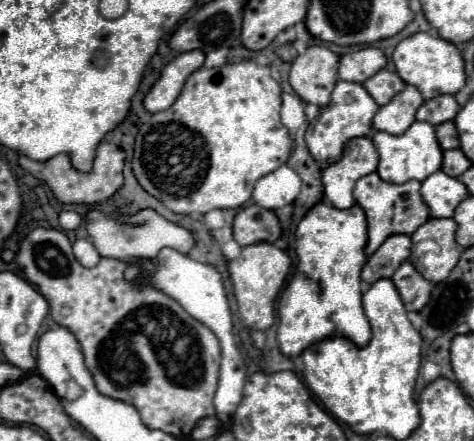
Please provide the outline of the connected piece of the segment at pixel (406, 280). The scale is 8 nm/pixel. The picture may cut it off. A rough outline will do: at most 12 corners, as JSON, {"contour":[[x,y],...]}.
{"contour":[[408,261],[392,281],[408,311],[428,303],[432,285]]}

